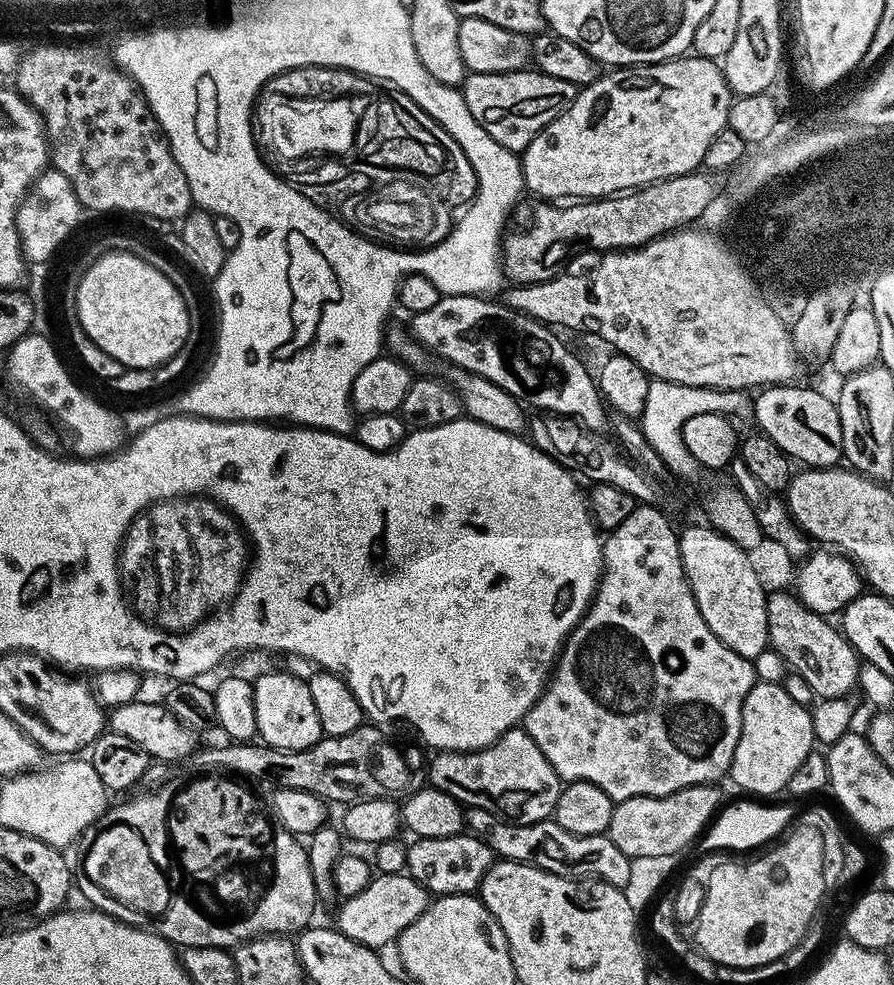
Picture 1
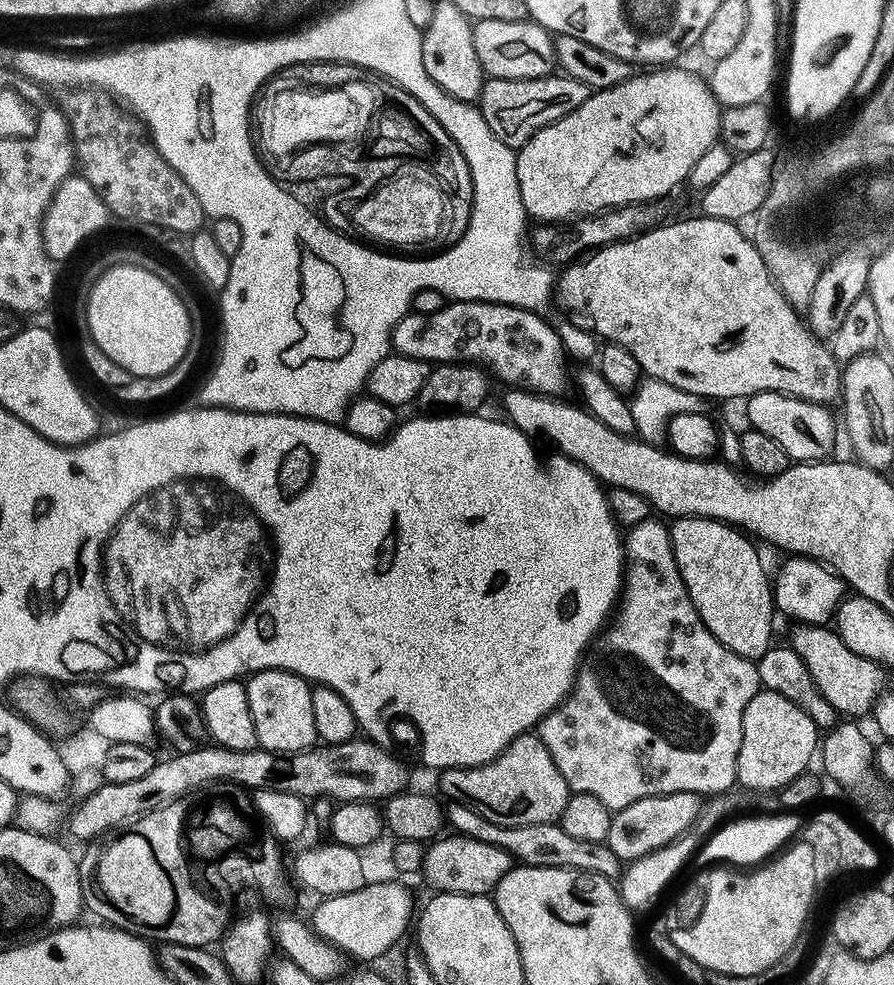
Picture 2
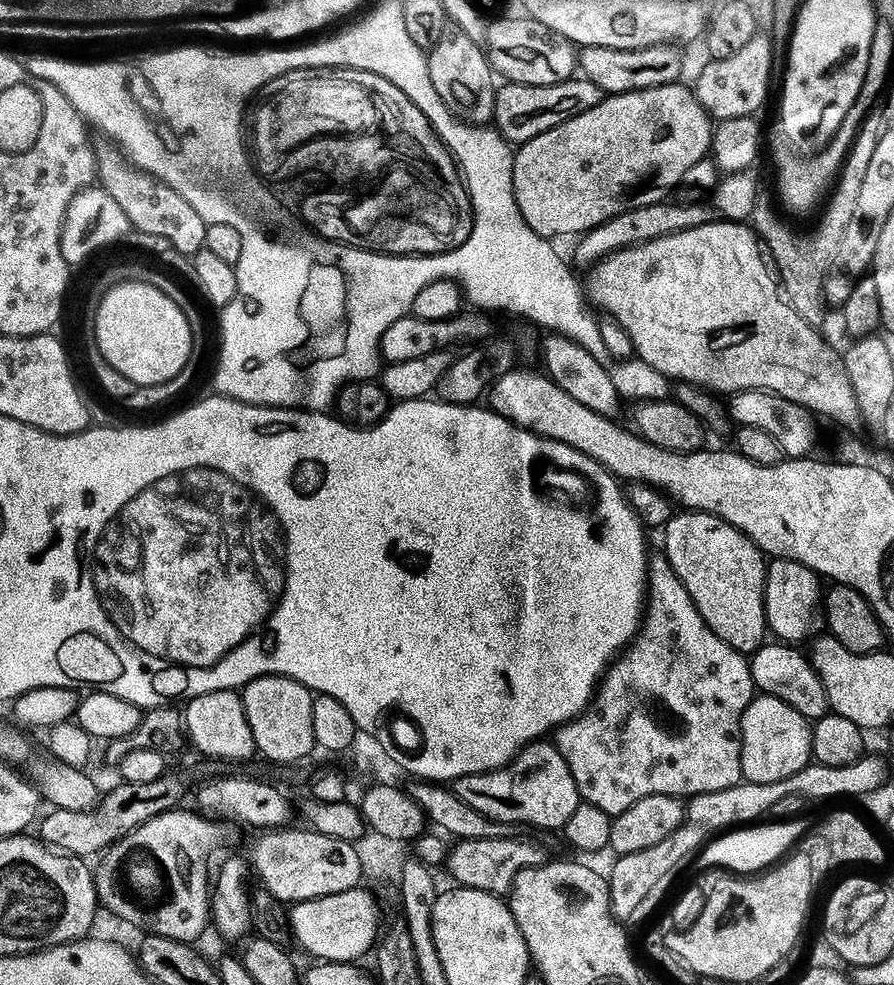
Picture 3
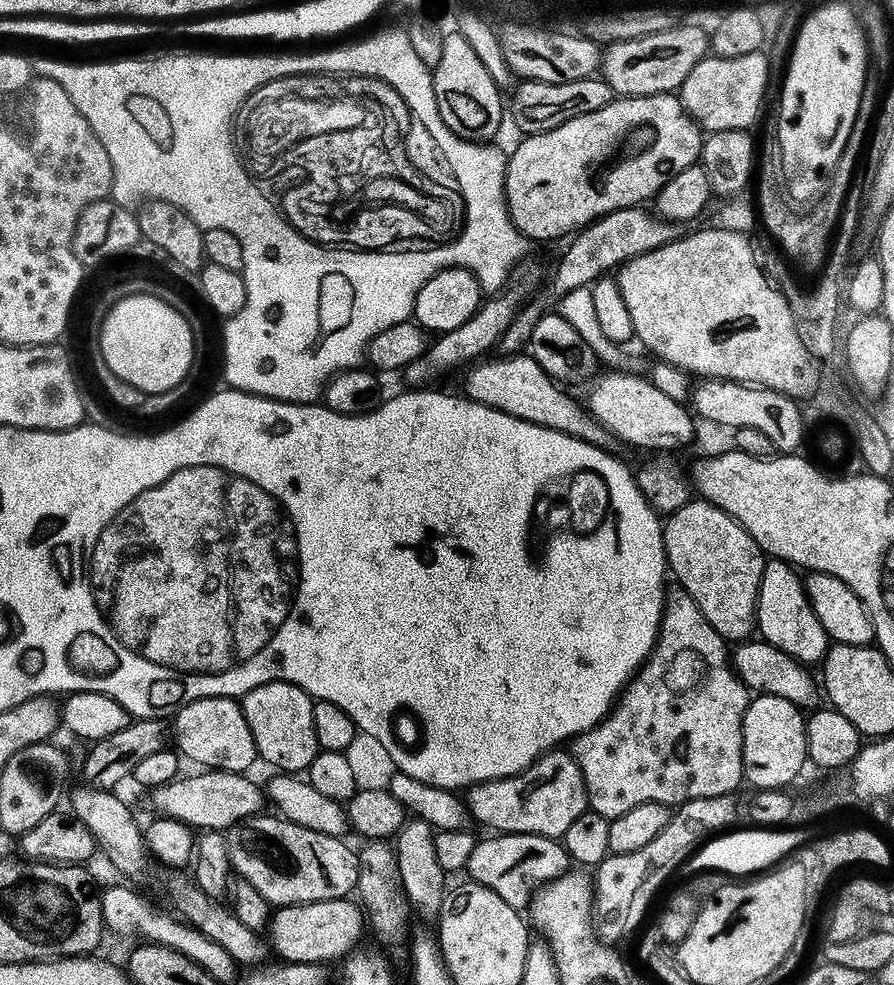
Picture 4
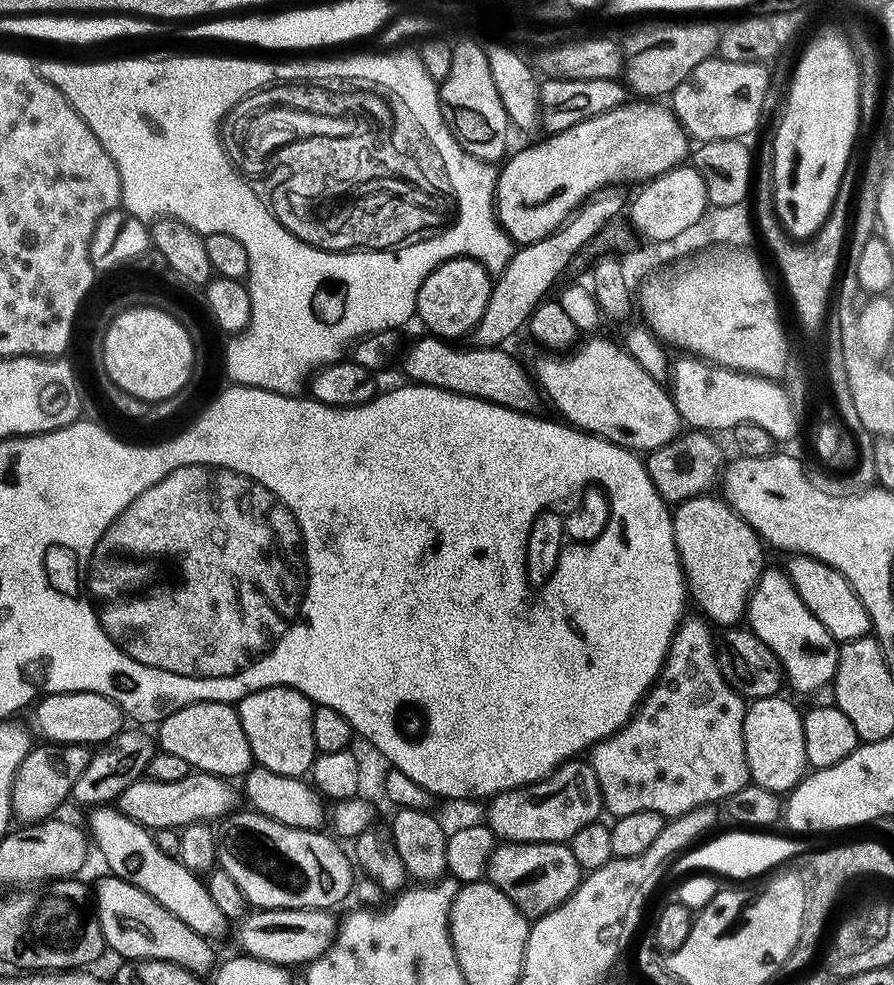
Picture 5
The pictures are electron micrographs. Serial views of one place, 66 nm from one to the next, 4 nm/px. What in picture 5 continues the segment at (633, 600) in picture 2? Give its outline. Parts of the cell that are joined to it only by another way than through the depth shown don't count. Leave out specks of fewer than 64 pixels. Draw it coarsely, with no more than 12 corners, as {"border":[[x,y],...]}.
{"border":[[713,629],[590,749],[609,817],[681,816],[749,783],[746,701]]}

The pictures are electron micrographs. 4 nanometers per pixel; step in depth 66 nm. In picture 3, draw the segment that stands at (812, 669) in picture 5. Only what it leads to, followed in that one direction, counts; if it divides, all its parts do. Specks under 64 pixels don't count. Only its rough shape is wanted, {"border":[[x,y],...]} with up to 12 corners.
{"border":[[769,559],[768,632],[799,645],[825,627],[821,577]]}

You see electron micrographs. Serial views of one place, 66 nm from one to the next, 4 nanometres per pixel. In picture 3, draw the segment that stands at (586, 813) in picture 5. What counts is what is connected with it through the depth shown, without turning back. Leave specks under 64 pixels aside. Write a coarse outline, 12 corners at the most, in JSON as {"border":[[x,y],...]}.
{"border":[[555,743],[450,787],[478,814],[560,830],[582,803]]}

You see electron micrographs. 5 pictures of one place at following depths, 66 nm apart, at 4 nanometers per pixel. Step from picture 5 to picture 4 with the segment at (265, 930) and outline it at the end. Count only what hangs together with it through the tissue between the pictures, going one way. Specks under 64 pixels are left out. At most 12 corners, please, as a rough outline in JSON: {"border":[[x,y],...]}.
{"border":[[355,899],[277,907],[271,951],[289,964],[339,961],[361,943]]}

